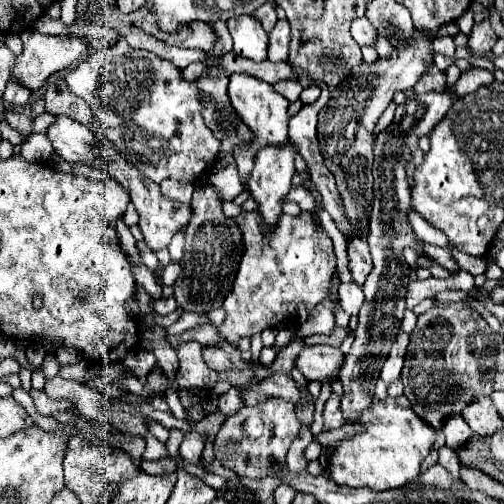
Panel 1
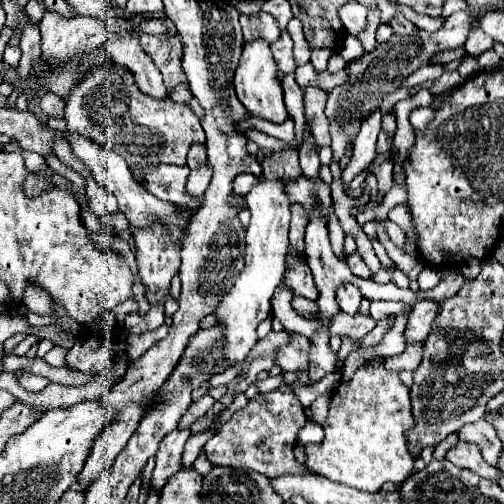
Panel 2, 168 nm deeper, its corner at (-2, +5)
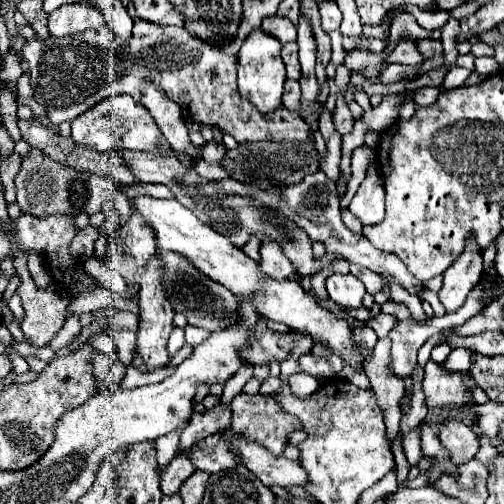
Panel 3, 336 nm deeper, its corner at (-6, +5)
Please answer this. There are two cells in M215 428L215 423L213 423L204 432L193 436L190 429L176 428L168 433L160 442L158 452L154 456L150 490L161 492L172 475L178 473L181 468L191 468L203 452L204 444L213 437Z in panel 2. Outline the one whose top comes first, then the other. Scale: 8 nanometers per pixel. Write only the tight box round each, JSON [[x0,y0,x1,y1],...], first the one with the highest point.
[[181,423,215,468],[150,428,190,492]]

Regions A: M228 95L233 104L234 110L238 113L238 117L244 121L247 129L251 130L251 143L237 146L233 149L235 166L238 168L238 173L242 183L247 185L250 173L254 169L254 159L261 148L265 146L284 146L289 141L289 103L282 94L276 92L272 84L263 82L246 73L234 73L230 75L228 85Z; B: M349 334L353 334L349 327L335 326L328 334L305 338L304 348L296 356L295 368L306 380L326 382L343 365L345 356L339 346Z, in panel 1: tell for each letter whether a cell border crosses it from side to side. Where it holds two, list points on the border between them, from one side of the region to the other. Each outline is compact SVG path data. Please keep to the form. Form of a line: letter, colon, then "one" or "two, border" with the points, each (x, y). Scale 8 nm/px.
A: one
B: two, border (304, 345), (324, 343), (338, 347)

